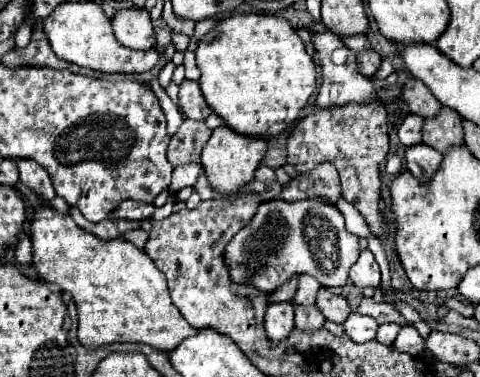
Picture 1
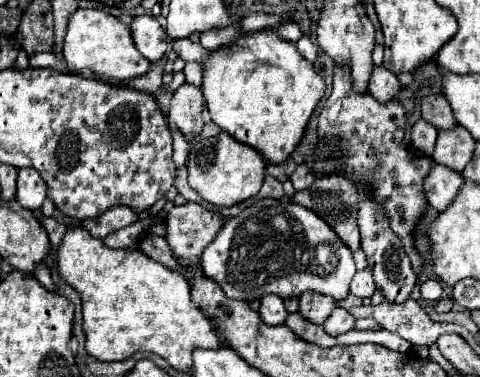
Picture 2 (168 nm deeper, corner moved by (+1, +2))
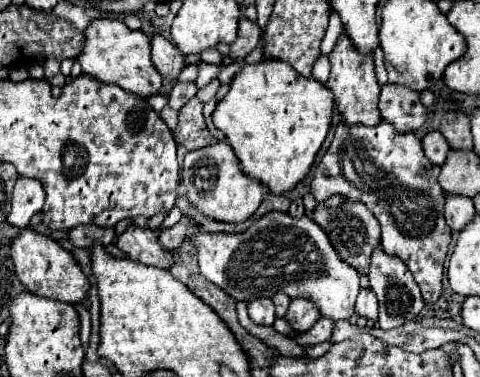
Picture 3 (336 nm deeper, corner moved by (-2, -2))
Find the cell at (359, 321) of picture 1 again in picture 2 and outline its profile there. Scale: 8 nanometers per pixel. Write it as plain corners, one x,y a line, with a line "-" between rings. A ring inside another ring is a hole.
337,307
331,317
323,323
323,329
327,329
329,335
339,335
339,333
347,333
355,327
355,317
345,311
343,307

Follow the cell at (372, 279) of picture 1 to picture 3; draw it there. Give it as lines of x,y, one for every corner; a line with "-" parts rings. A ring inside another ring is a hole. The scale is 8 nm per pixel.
362,289
358,293
354,313
358,317
366,317
370,321
376,321
378,319
378,299
376,299
376,295
370,289

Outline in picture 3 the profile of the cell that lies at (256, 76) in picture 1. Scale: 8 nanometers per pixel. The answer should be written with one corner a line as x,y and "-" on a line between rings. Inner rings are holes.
260,61
256,65
242,65
242,71
230,83
230,91
216,105
212,119
234,149
242,173
266,185
274,195
284,195
306,179
330,131
332,111
334,97
326,85
318,83
316,79
306,81
306,77
298,77
298,73
294,73
294,69
290,69
290,65
284,61

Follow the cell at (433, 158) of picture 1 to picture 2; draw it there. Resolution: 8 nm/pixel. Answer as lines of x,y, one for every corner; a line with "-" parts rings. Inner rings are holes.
433,163
429,175
423,179
423,191
431,207
443,211
453,201
461,183
463,183
461,173
447,169
445,165

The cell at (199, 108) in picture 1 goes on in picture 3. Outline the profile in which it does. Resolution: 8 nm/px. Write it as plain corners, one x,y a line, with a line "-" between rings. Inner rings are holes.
192,97
178,113
178,125
174,129
174,137
176,143
184,145
188,151
202,149
206,145
216,143
216,139
206,129
202,107
204,105
196,97

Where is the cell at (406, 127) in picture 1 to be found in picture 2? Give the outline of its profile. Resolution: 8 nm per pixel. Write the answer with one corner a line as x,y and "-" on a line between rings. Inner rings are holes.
419,119
411,129
411,137
409,137
411,139
411,149
417,151
419,155
429,157
431,149
435,147
435,137
437,137
437,129
431,123

